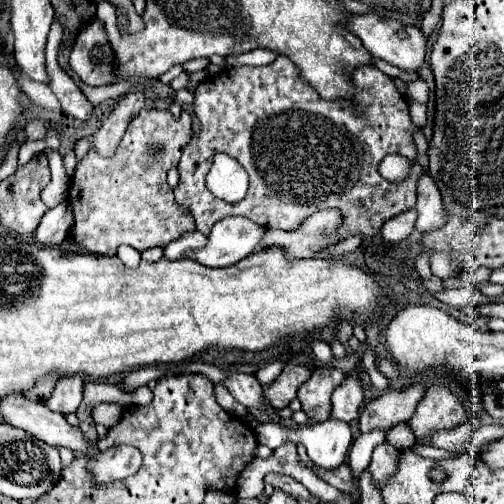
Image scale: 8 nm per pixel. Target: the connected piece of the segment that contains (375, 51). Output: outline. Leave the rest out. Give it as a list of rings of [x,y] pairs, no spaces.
[[[364,14],[364,16],[350,16],[348,28],[362,40],[364,48],[374,56],[380,58],[404,72],[420,72],[420,68],[426,62],[426,42],[428,38],[420,32],[420,28],[404,26],[390,18],[380,18],[376,14]]]

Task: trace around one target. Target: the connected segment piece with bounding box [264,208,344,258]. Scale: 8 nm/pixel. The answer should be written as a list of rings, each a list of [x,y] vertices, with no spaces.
[[[338,208],[336,210],[322,210],[322,212],[308,216],[296,230],[266,230],[264,248],[282,246],[286,250],[288,258],[312,258],[312,256],[316,256],[316,254],[320,254],[320,252],[328,250],[330,246],[336,246],[344,240],[340,236],[342,224],[344,224],[344,216]]]

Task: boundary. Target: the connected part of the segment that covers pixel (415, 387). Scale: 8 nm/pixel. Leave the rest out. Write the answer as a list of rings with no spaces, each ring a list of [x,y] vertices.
[[[422,382],[410,384],[402,390],[386,390],[362,408],[360,430],[368,432],[372,428],[390,428],[394,424],[408,422],[424,394],[426,386]]]

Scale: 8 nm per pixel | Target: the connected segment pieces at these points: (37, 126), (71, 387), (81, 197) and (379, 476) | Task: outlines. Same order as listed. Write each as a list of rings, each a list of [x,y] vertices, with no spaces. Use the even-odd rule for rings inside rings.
[[[38,120],[28,122],[28,126],[26,126],[26,136],[28,136],[28,140],[42,140],[42,138],[46,138],[46,128],[44,128],[44,124],[38,122]]]
[[[74,374],[70,378],[60,378],[54,386],[52,396],[46,398],[44,402],[52,412],[60,412],[66,416],[78,410],[82,402],[82,390],[84,390],[84,382],[80,374]]]
[[[142,110],[130,120],[114,156],[104,158],[94,148],[90,148],[86,152],[86,156],[82,160],[78,160],[76,178],[72,176],[72,180],[70,180],[68,202],[74,208],[74,226],[72,226],[72,234],[68,236],[66,242],[88,254],[114,256],[118,246],[122,246],[122,244],[128,244],[128,246],[136,248],[138,252],[144,252],[146,248],[152,248],[152,246],[164,248],[172,240],[180,238],[184,232],[194,230],[196,228],[194,218],[188,212],[184,212],[182,206],[178,206],[174,202],[172,188],[166,182],[166,172],[178,164],[180,154],[182,154],[184,146],[188,144],[190,136],[192,136],[192,118],[188,112],[182,112],[176,118],[168,110]],[[154,144],[160,144],[162,150],[150,152],[150,148]]]
[[[382,442],[374,448],[372,462],[368,468],[376,486],[384,484],[386,478],[396,472],[396,458],[398,458],[398,450],[388,442]]]

